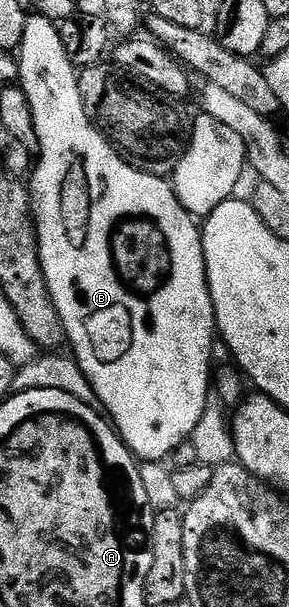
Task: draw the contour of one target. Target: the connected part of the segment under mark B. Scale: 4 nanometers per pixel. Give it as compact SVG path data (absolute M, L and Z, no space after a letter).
M38 16L28 17L25 36L17 51L17 57L19 59L18 85L25 92L25 96L29 96L29 108L33 108L33 124L37 128L39 141L37 151L39 163L31 174L31 182L29 181L31 212L35 220L35 234L39 237L39 263L43 269L51 303L57 308L57 316L63 325L66 345L68 347L71 345L70 353L79 365L79 370L89 380L93 392L97 392L99 406L113 419L113 425L118 430L119 437L131 449L131 453L143 462L163 462L174 455L182 442L190 439L191 433L201 420L201 412L205 412L205 408L209 405L207 393L210 395L213 390L211 347L217 341L217 327L215 306L211 303L211 289L207 283L207 265L203 255L203 236L200 227L191 213L179 203L179 197L176 196L172 183L167 178L159 178L156 174L148 174L146 170L140 170L138 166L124 158L92 124L90 116L85 112L85 104L81 100L77 67L69 60L65 52L65 44L61 44L59 27L56 23Z

